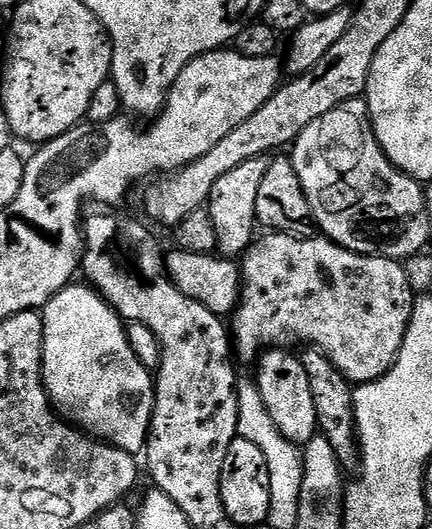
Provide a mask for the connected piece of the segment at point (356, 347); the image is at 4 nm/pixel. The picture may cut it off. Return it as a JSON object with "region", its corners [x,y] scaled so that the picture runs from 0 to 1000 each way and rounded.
{"region":[[[611,440],[565,476],[560,495],[553,499],[556,526],[560,529],[556,537],[556,569],[549,573],[542,594],[532,603],[532,639],[542,650],[544,677],[558,688],[565,684],[583,690],[600,681],[613,660],[676,660],[683,658],[683,648],[704,648],[694,652],[711,652],[715,658],[741,664],[757,679],[773,682],[773,690],[817,728],[882,716],[912,690],[912,682],[931,660],[931,645],[940,637],[940,622],[949,614],[958,552],[935,514],[935,497],[912,490],[887,490],[873,482],[831,482],[810,471],[787,467],[757,448],[722,450],[655,440]]]}

